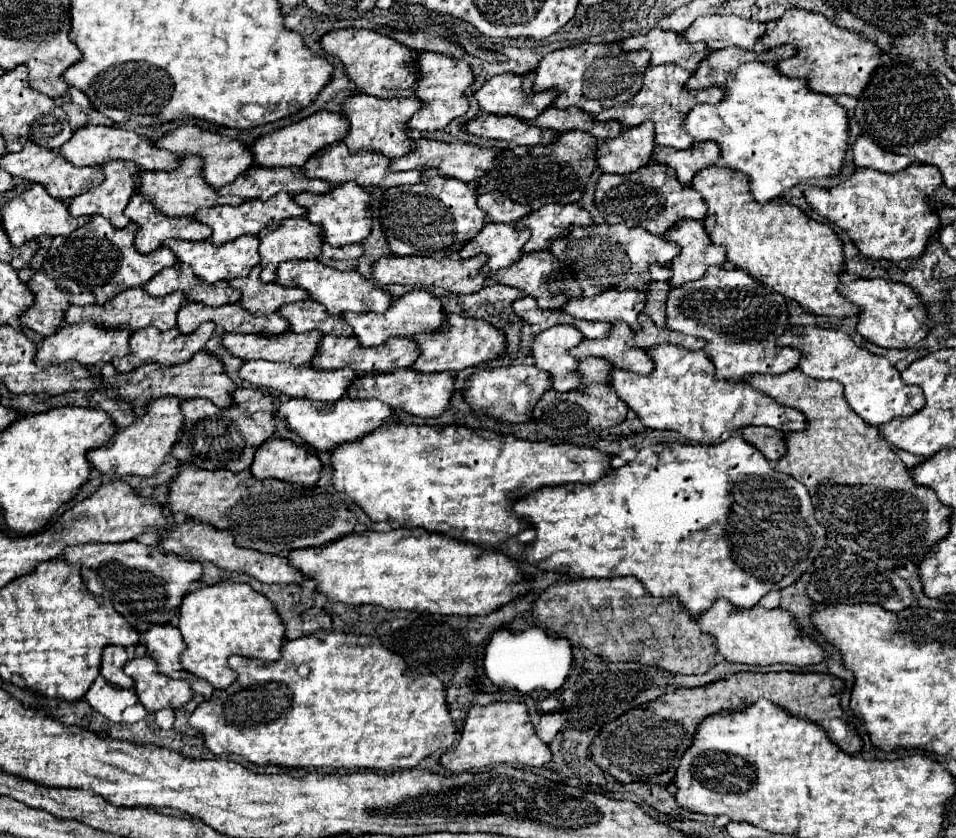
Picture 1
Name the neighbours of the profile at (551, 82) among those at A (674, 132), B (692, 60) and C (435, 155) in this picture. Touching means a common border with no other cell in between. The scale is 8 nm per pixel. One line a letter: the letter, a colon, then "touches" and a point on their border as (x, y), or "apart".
A: touches (627, 99)
B: touches (636, 50)
C: apart

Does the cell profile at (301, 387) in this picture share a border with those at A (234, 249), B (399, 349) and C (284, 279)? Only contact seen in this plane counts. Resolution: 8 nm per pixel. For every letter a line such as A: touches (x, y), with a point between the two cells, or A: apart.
A: apart
B: touches (334, 369)
C: apart

